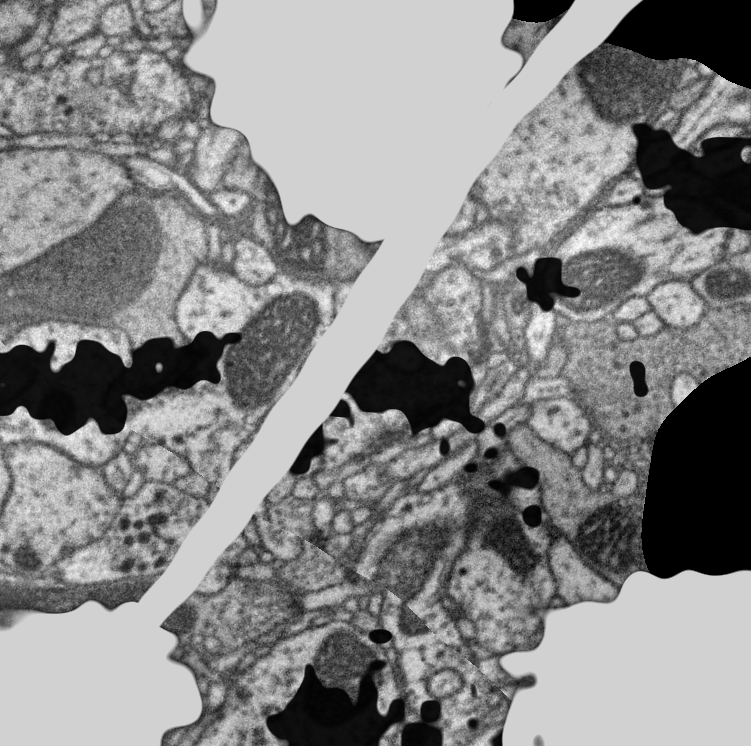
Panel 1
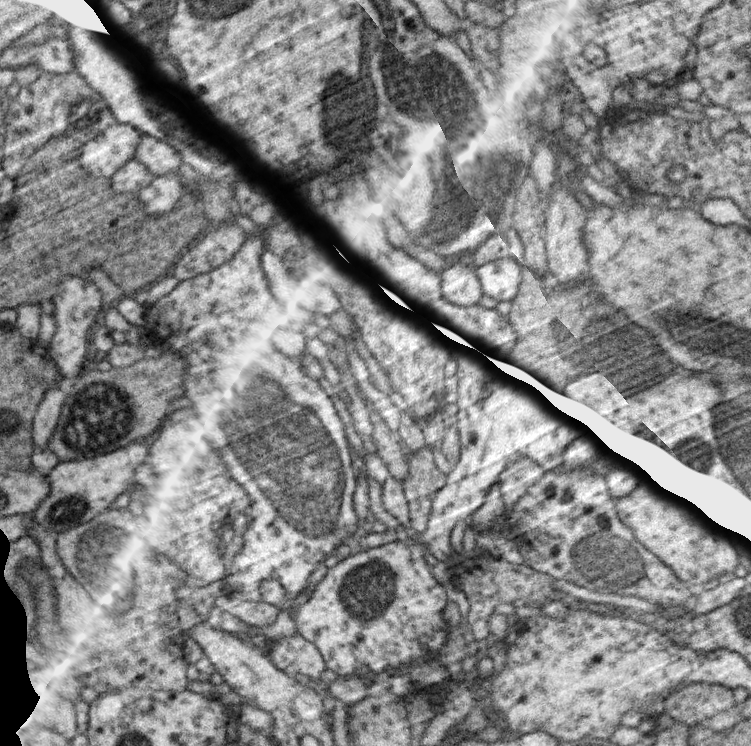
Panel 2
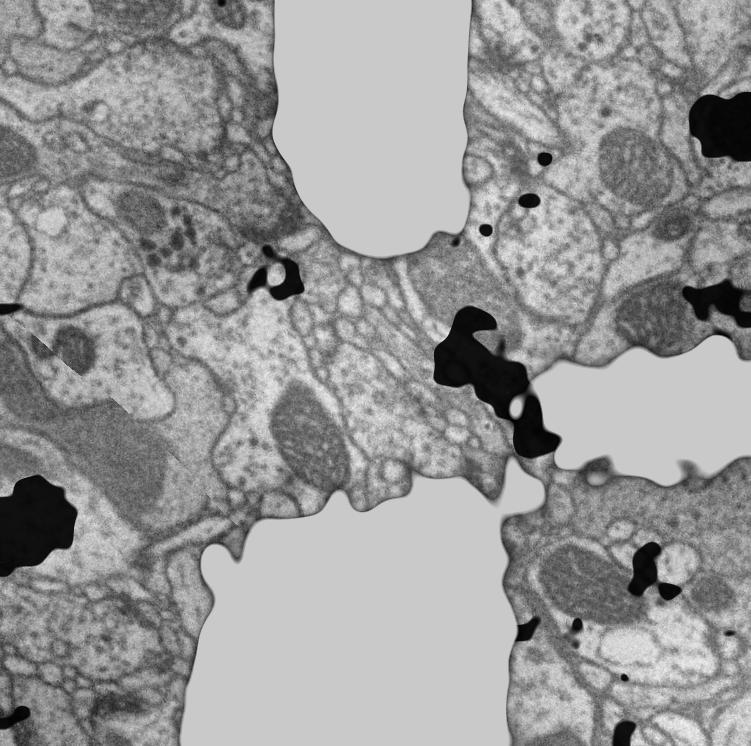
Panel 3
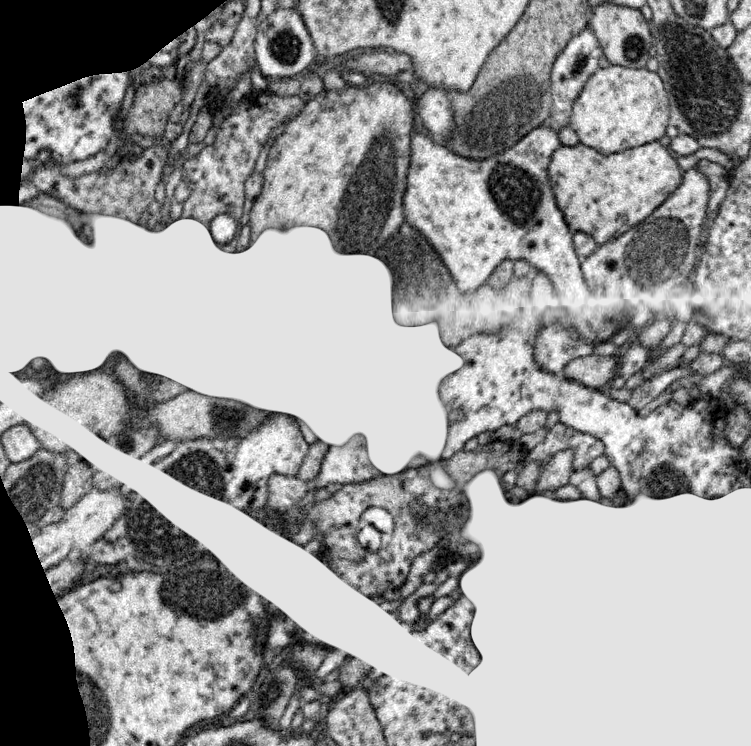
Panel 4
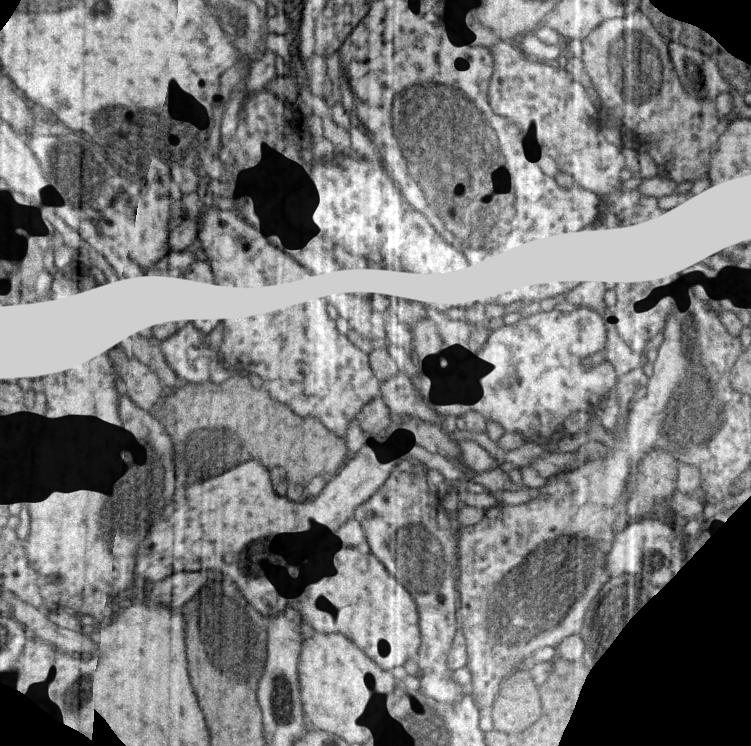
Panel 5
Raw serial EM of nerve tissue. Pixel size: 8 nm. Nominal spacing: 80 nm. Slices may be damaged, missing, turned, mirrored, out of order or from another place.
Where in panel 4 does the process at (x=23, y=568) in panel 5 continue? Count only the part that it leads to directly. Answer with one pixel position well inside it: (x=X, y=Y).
(x=217, y=177)

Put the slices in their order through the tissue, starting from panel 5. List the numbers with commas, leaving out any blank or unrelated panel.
5, 4, 2, 3, 1

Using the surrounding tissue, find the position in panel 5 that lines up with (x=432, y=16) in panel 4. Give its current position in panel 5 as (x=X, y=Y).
(x=121, y=673)

